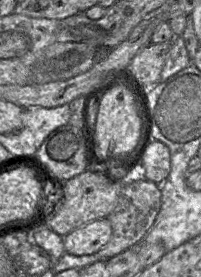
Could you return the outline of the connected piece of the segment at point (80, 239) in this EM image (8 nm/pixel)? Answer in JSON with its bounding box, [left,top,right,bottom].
[64,218,112,255]

